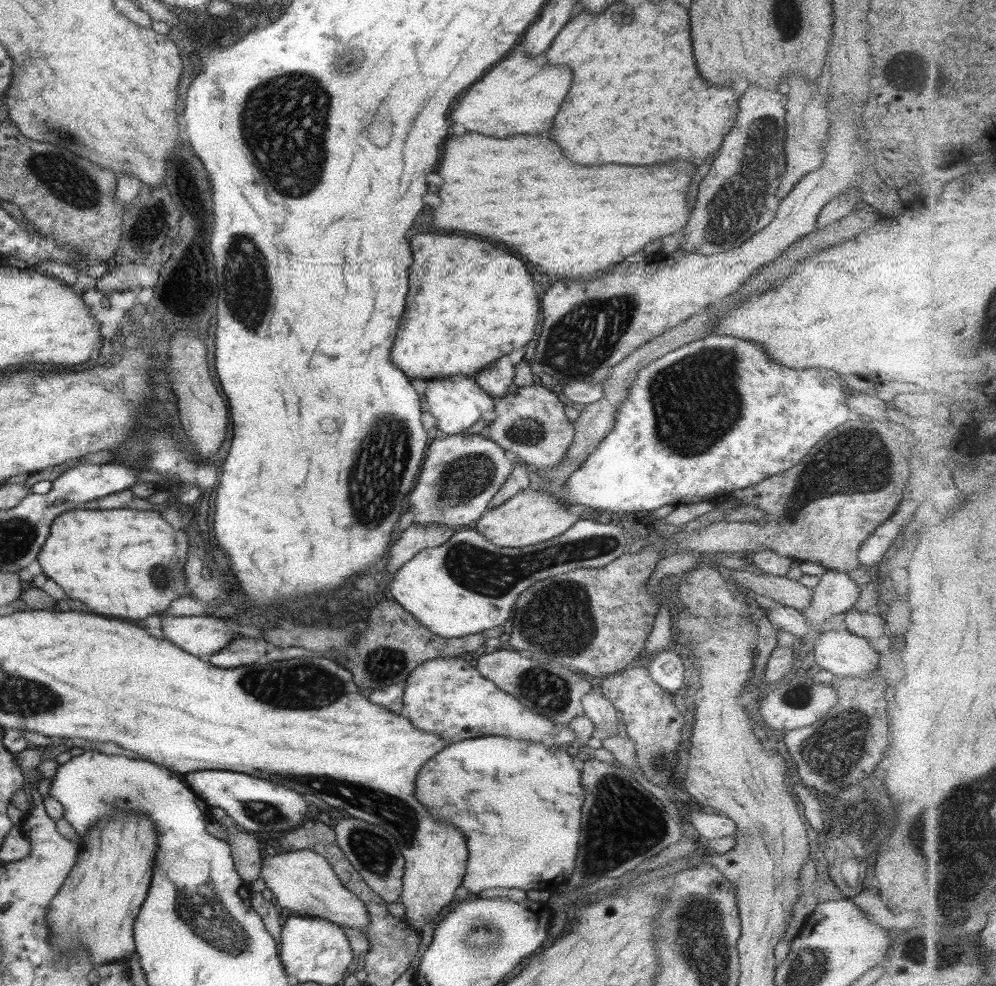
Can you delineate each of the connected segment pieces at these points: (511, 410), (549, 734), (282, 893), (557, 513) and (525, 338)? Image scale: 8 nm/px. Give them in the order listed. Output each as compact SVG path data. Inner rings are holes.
M541 384L519 387L516 394L507 394L494 400L495 418L487 424L489 432L485 438L499 448L517 454L526 466L537 469L553 469L561 463L565 450L574 436L574 425L563 413L564 404L555 393Z
M434 658L422 662L417 668L409 672L405 679L401 702L402 712L407 712L405 718L411 716L409 720L417 730L433 732L433 734L437 734L445 740L451 740L451 742L493 735L539 742L549 747L553 744L555 734L560 730L560 727L553 724L549 718L531 712L529 708L519 704L513 695L498 689L463 658Z
M309 850L287 852L277 856L263 855L260 877L267 890L277 900L277 904L286 910L303 912L306 916L323 919L339 926L362 931L369 924L365 905L355 895L345 889L336 878L332 868L323 856L317 856Z
M519 491L497 505L497 508L485 510L476 520L473 530L483 535L489 543L501 548L519 548L533 545L563 534L580 518L580 511L560 500L557 501L549 493L541 491Z
M414 234L409 239L413 262L407 268L407 294L402 319L391 346L391 362L401 368L408 379L443 379L451 375L472 377L519 347L526 346L533 336L539 314L539 300L533 290L527 264L495 246L463 236Z

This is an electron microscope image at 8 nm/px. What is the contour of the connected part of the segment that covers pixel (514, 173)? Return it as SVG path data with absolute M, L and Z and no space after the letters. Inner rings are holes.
M475 132L445 142L437 174L445 180L437 192L441 206L433 212L433 226L439 230L473 232L505 244L525 262L537 266L543 274L555 278L581 278L625 256L639 252L655 238L679 230L689 216L685 196L697 166L689 162L665 162L655 166L579 166L567 160L559 146L549 138L507 136L489 138Z

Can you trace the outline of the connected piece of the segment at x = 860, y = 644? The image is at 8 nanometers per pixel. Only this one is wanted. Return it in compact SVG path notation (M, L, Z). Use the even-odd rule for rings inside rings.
M836 628L819 633L811 648L813 660L827 675L867 678L877 668L878 654L869 641Z

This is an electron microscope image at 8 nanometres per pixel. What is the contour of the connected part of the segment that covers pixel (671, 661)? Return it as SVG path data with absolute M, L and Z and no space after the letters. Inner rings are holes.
M661 651L653 654L647 664L649 678L657 686L665 689L667 692L674 693L679 690L685 679L687 662L678 651Z

